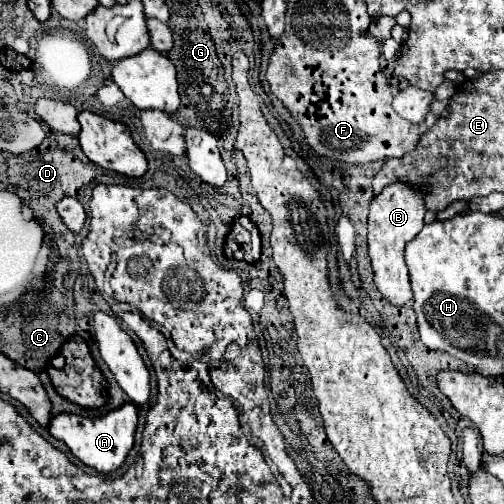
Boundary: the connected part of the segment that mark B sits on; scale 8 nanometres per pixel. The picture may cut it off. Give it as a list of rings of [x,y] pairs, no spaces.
[[[396,179],[390,185],[382,189],[380,195],[376,195],[370,203],[370,215],[368,215],[368,253],[374,267],[374,283],[378,291],[392,303],[392,305],[404,305],[408,299],[412,299],[410,289],[410,275],[404,259],[404,247],[408,241],[412,241],[422,225],[424,225],[424,189],[416,189],[404,179]]]

